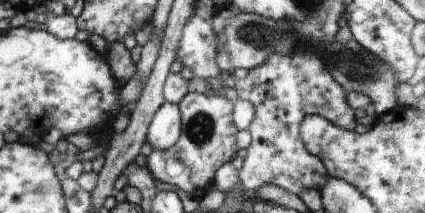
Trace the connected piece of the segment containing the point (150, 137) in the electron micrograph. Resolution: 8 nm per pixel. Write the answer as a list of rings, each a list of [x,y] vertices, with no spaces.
[[[163,102],[163,105],[153,114],[146,139],[153,149],[168,150],[180,138],[181,124],[178,104]]]

